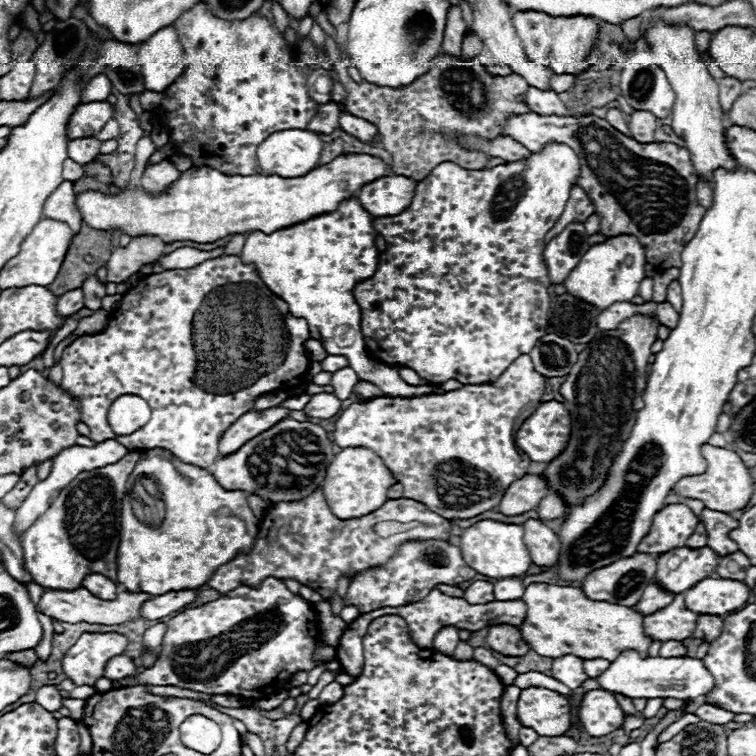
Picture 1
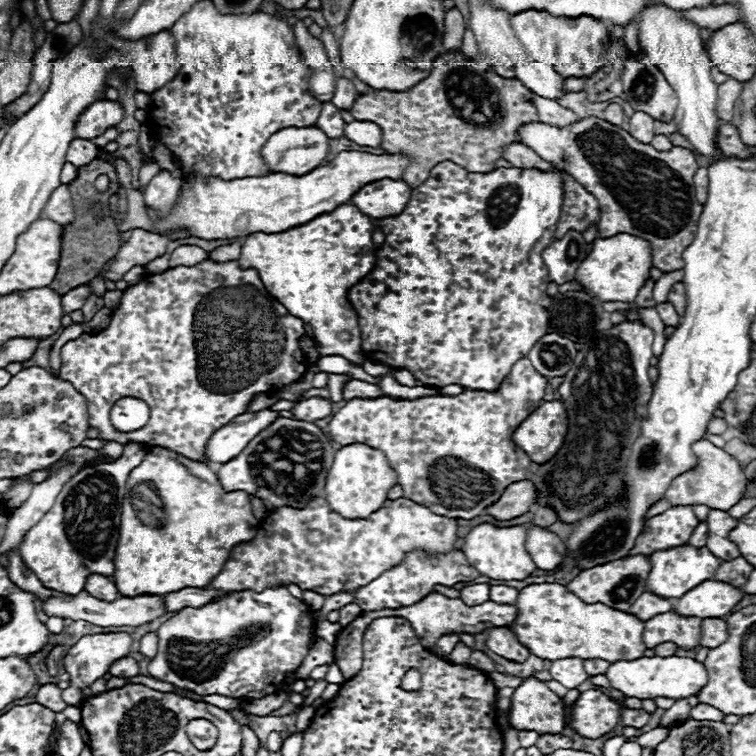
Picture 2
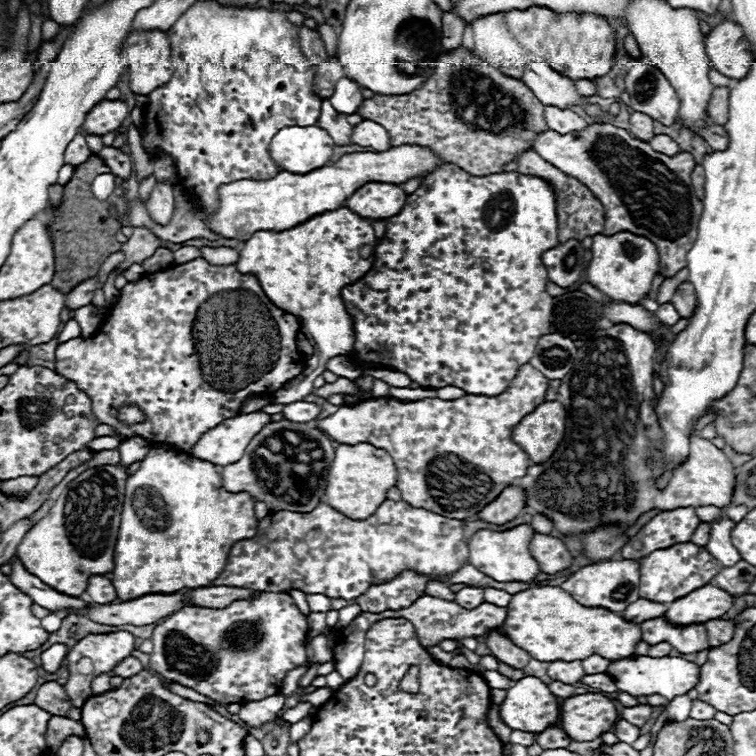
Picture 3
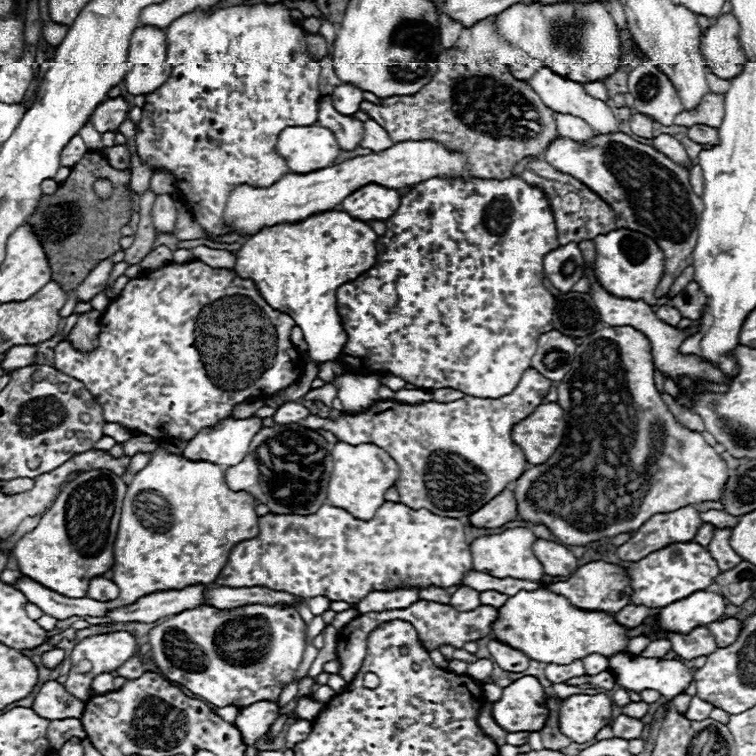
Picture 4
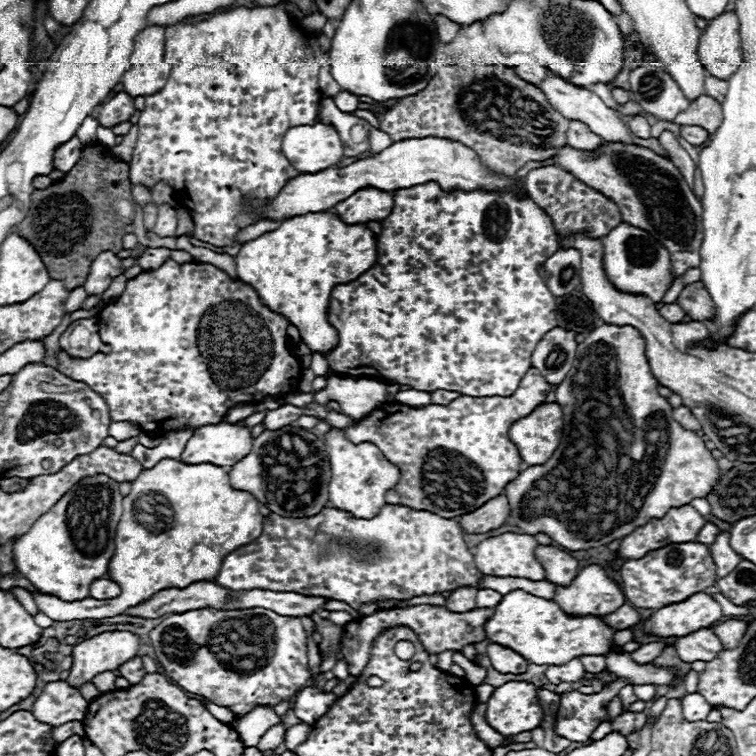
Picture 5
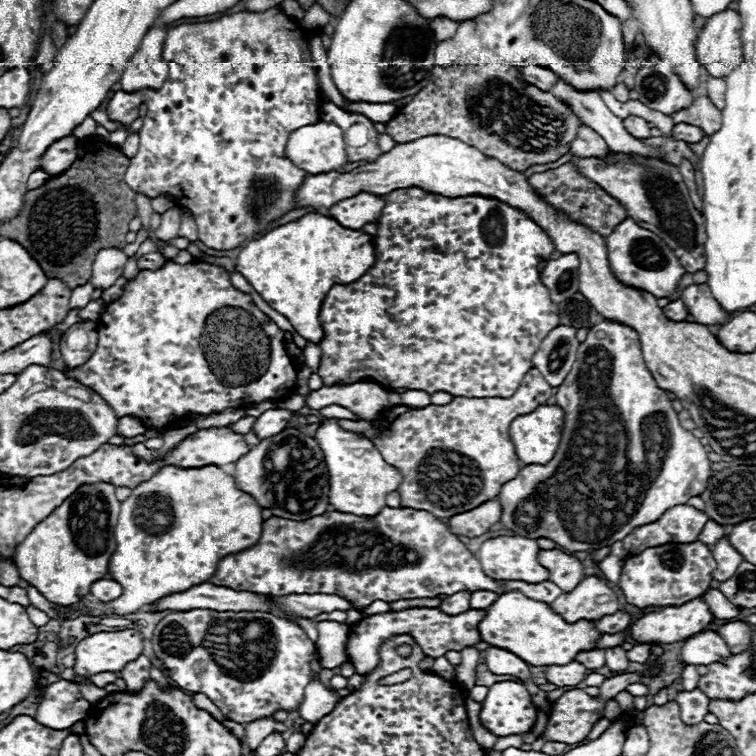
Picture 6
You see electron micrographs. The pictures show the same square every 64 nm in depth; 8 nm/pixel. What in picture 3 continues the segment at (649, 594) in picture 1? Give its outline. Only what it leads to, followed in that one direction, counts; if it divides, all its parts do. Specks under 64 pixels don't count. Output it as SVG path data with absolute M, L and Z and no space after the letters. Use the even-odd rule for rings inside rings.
M638 598L634 604L630 604L630 608L626 608L626 612L622 612L622 616L626 616L626 620L634 620L640 624L640 622L650 620L654 616L662 616L666 610L668 610L668 604Z

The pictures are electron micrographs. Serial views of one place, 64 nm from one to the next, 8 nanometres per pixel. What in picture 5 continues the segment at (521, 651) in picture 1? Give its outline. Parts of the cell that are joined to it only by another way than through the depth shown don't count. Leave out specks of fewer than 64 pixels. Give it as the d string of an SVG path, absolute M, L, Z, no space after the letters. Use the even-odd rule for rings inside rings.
M488 644L488 656L492 668L502 674L522 674L528 668L528 660L510 648L502 648L500 644Z

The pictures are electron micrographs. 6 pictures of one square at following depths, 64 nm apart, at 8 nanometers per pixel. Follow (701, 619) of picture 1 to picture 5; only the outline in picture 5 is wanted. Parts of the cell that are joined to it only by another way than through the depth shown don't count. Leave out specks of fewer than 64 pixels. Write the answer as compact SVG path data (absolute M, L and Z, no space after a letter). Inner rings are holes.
M730 618L730 620L726 620L726 622L718 624L718 626L712 626L712 632L720 638L724 648L736 648L740 644L744 632L746 632L746 626L748 626L746 622Z

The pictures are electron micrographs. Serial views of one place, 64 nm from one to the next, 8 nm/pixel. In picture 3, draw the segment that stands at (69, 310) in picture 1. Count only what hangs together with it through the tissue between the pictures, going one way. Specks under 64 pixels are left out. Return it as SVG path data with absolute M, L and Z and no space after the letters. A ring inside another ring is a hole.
M94 278L84 280L84 282L78 284L72 292L66 294L66 302L64 302L64 306L70 308L70 310L78 310L78 308L90 304L90 302L92 302L92 294L94 294L96 288L98 288L98 286L96 286L96 280L94 280Z

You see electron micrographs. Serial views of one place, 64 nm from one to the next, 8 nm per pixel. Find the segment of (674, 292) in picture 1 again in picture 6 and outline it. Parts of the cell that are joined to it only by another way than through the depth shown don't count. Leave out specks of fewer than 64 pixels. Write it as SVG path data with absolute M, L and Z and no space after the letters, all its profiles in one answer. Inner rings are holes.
M692 284L682 290L680 296L688 308L688 314L694 318L694 322L700 324L722 324L732 314L726 314L720 304L714 300L710 288L706 284Z

